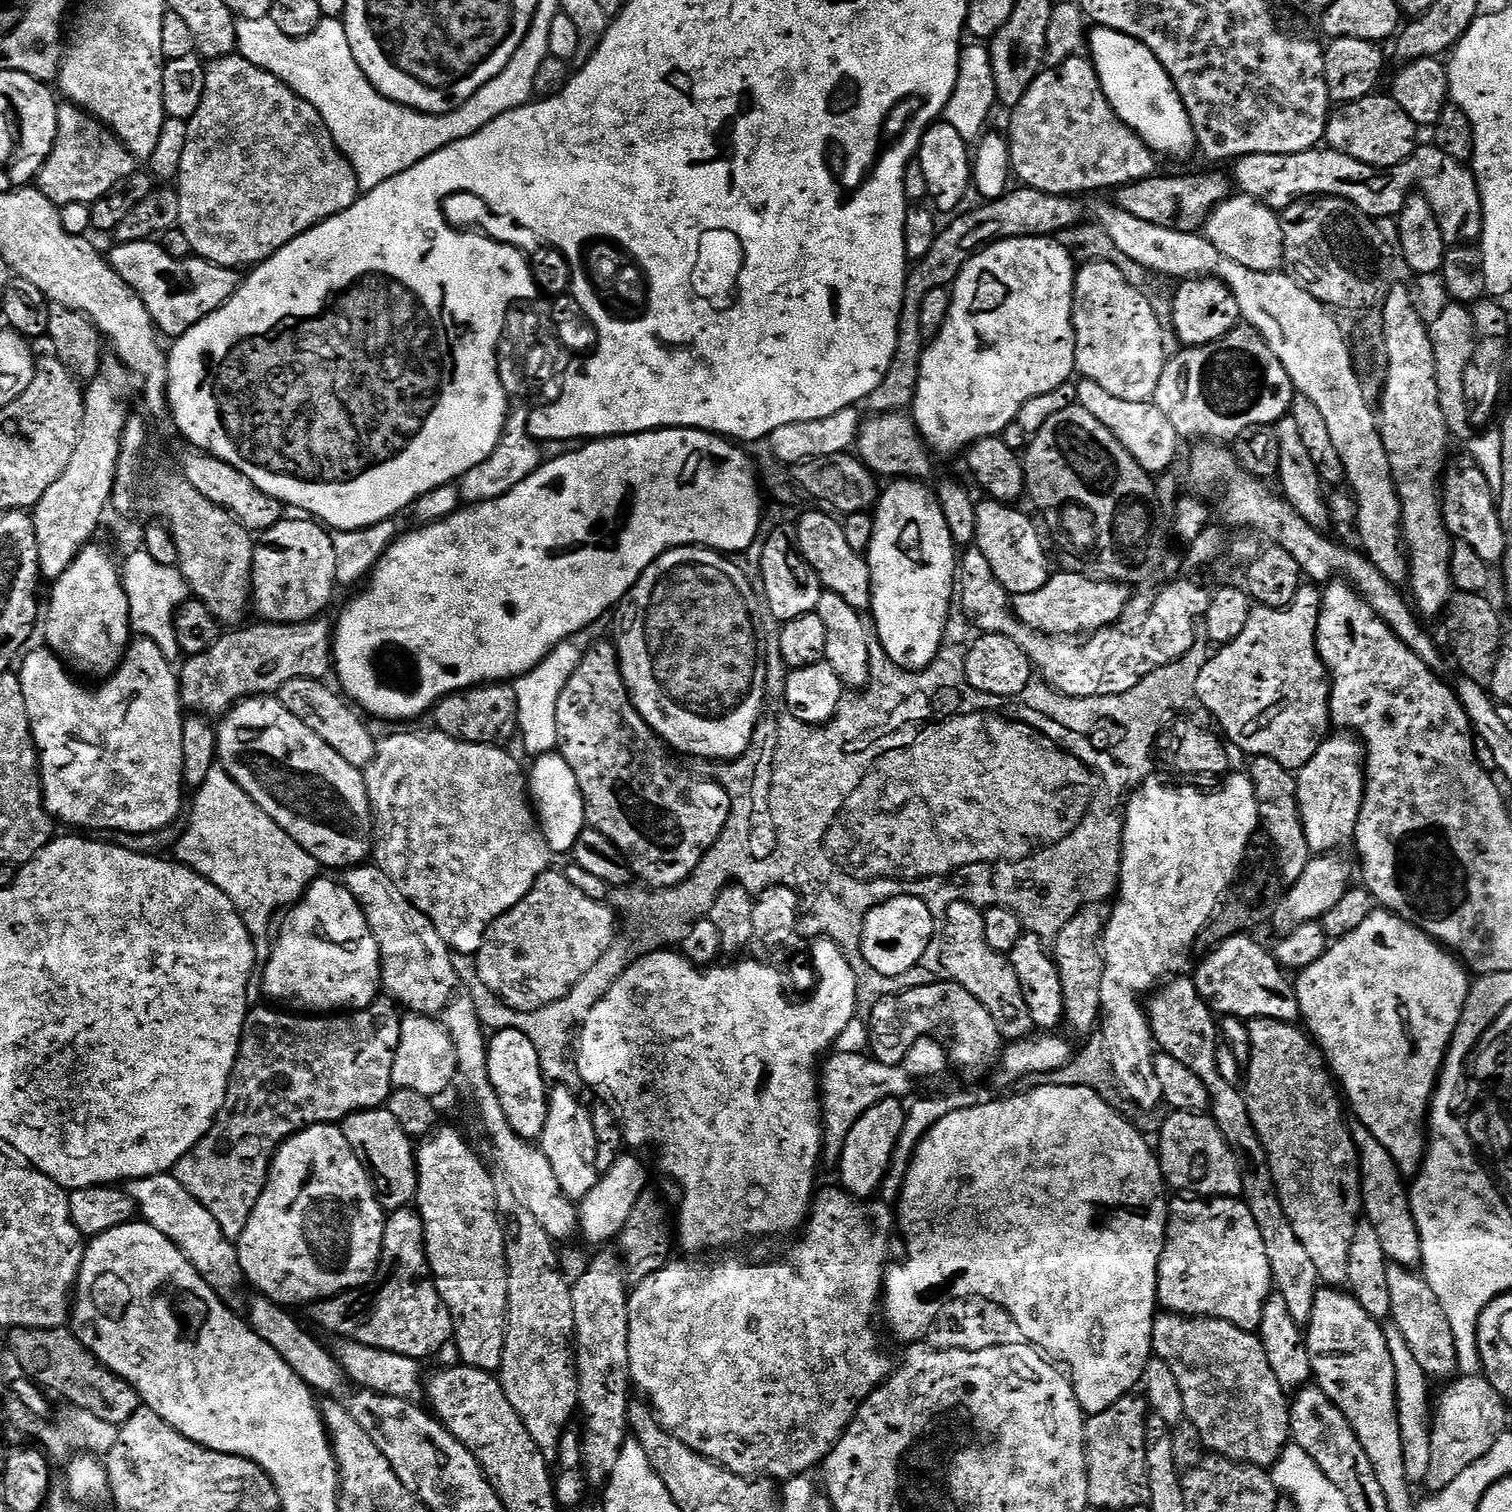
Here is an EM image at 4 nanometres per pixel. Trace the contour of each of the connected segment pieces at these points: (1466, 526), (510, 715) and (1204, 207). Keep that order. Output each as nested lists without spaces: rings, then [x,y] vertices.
[[[1475,466],[1468,468],[1449,467],[1442,477],[1442,507],[1444,521],[1448,532],[1459,543],[1470,546],[1478,558],[1482,558],[1490,566],[1501,563],[1505,541],[1501,523],[1498,520],[1496,497],[1492,496],[1490,485],[1482,470]]]
[[[497,682],[482,684],[474,688],[463,688],[443,698],[430,713],[436,719],[435,731],[446,734],[455,740],[471,744],[507,745],[507,740],[515,741],[518,736],[518,698],[514,694],[512,684]]]
[[[1200,172],[1197,176],[1157,174],[1133,184],[1123,184],[1122,187],[1115,189],[1114,203],[1117,208],[1126,210],[1126,214],[1142,218],[1142,222],[1150,222],[1154,226],[1166,226],[1166,230],[1199,233],[1216,206],[1230,196],[1228,190],[1230,180],[1225,173],[1224,176],[1220,172]]]

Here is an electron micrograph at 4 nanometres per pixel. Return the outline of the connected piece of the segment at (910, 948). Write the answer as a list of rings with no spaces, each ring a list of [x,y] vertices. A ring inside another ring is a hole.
[[[899,896],[890,898],[876,908],[865,911],[864,920],[860,929],[860,954],[863,963],[869,964],[880,976],[904,976],[924,955],[932,944],[932,931],[937,931],[938,924],[932,921],[932,912],[928,909],[928,900],[919,900],[916,896]]]

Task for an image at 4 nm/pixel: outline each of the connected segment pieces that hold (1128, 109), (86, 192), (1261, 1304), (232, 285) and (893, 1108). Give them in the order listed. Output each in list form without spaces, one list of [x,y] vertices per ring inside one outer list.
[[[1093,27],[1086,36],[1086,52],[1090,57],[1092,65],[1096,67],[1096,73],[1100,79],[1102,90],[1110,102],[1110,106],[1118,114],[1120,121],[1130,130],[1136,132],[1138,138],[1157,157],[1164,156],[1188,156],[1197,147],[1196,135],[1192,129],[1190,118],[1186,114],[1186,106],[1162,62],[1154,58],[1154,54],[1142,42],[1122,34],[1118,30],[1109,28]]]
[[[64,102],[58,107],[56,141],[40,168],[38,187],[57,206],[70,203],[92,206],[95,200],[103,201],[109,192],[124,183],[137,168],[137,158],[128,152],[111,129],[78,105]]]
[[[1231,1196],[1176,1199],[1173,1199],[1168,1206],[1168,1225],[1164,1235],[1164,1249],[1162,1250],[1162,1258],[1158,1262],[1160,1281],[1156,1284],[1156,1298],[1159,1307],[1166,1312],[1176,1312],[1179,1316],[1213,1316],[1215,1320],[1225,1320],[1238,1326],[1243,1332],[1256,1332],[1262,1322],[1262,1310],[1266,1306],[1268,1297],[1273,1295],[1274,1285],[1270,1270],[1270,1258],[1266,1258],[1266,1242],[1262,1242],[1262,1234],[1258,1230],[1258,1222],[1254,1222],[1254,1214],[1250,1214],[1250,1210],[1243,1199]]]
[[[156,240],[116,244],[113,247],[113,252],[110,252],[110,263],[114,271],[138,294],[138,298],[142,298],[142,302],[152,315],[152,321],[156,323],[157,329],[165,337],[168,335],[169,338],[175,338],[186,334],[186,330],[190,330],[198,322],[202,322],[202,318],[217,312],[240,289],[242,276],[235,268],[223,268],[212,264],[209,260],[201,260],[192,254],[188,254],[185,260],[179,260],[174,253],[167,252],[160,244],[163,243]]]
[[[883,1100],[870,1106],[870,1110],[866,1110],[866,1114],[858,1118],[858,1122],[854,1122],[854,1130],[850,1130],[850,1138],[846,1138],[846,1146],[838,1158],[839,1187],[851,1196],[868,1198],[864,1196],[872,1196],[875,1192],[877,1195],[881,1191],[888,1167],[892,1165],[896,1143],[904,1129],[906,1108],[902,1105],[900,1100]]]

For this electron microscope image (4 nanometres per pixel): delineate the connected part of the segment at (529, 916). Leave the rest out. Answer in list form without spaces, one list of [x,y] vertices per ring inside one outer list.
[[[549,870],[536,879],[522,902],[506,910],[506,914],[488,927],[475,957],[482,980],[499,1001],[514,1011],[538,1011],[566,998],[577,983],[590,977],[590,970],[616,941],[617,935],[617,913],[605,901],[586,898],[563,871]]]

